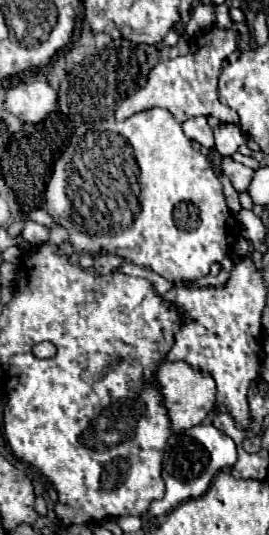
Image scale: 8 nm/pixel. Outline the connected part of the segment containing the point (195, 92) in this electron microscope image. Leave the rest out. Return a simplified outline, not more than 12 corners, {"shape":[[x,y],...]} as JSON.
{"shape":[[218,27],[188,55],[160,61],[120,103],[116,121],[164,107],[238,125],[220,103],[218,75],[237,33]]}

